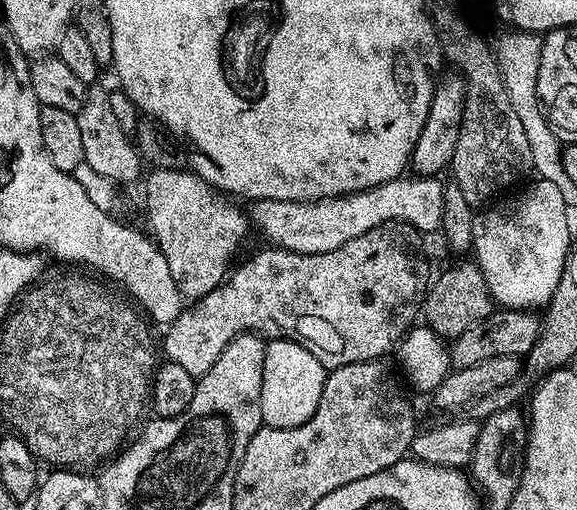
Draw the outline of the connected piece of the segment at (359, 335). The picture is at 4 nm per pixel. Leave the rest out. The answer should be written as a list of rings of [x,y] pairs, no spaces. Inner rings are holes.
[[[393,222],[366,230],[366,234],[346,242],[346,246],[338,246],[338,250],[330,250],[330,254],[298,254],[285,248],[264,246],[245,264],[235,267],[223,284],[210,290],[201,300],[189,303],[178,318],[167,325],[164,352],[168,356],[165,357],[199,378],[218,362],[218,354],[230,346],[235,336],[255,332],[265,338],[299,340],[301,346],[322,362],[325,370],[363,360],[380,360],[391,348],[393,351],[408,329],[417,323],[426,291],[424,264],[416,257],[420,240],[421,233],[415,228]]]

